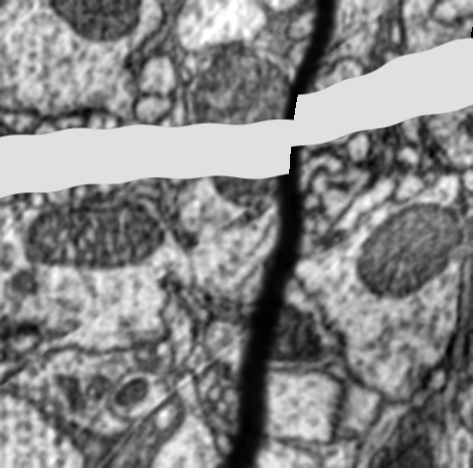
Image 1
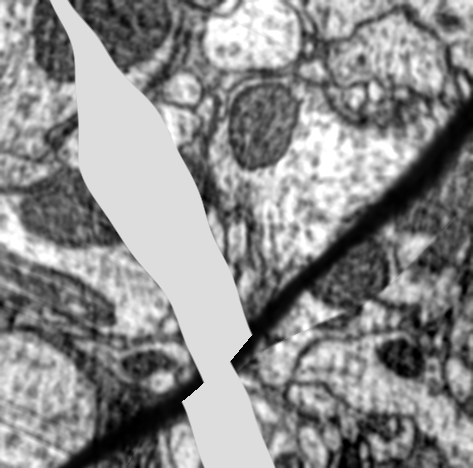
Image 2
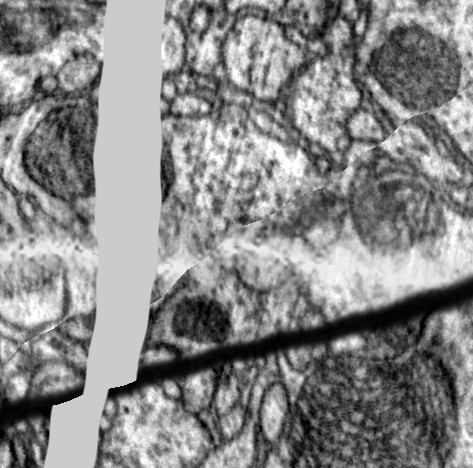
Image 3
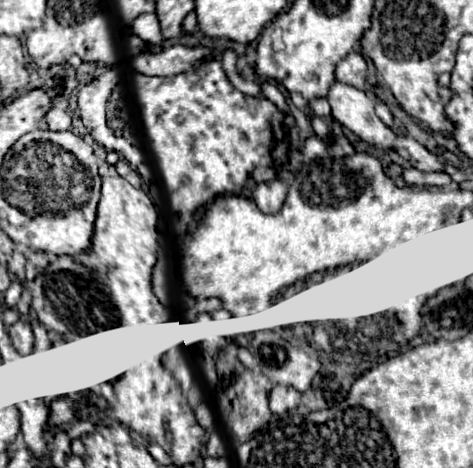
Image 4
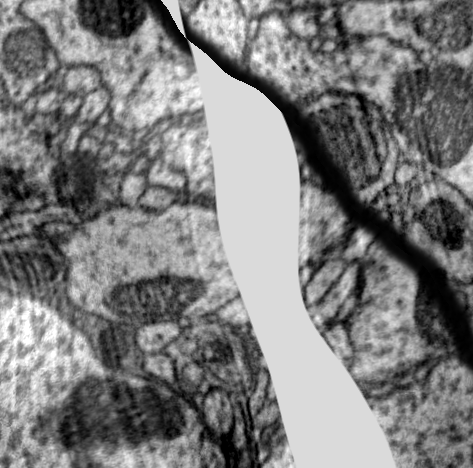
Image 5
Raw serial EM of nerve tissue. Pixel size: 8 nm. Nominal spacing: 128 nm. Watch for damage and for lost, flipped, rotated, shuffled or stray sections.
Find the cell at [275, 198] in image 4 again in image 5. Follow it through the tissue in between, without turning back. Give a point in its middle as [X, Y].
[156, 199]

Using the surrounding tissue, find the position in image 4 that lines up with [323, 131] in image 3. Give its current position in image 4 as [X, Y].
[306, 76]

